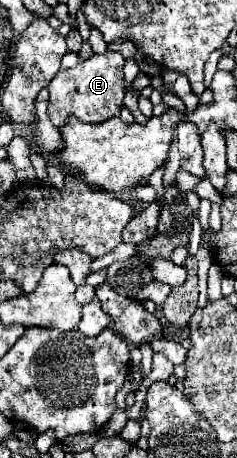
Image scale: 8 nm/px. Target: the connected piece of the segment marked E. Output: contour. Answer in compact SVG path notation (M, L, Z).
M107 50L105 54L93 54L89 60L79 62L71 70L59 70L49 82L49 118L61 128L69 114L75 114L83 122L103 122L111 116L119 116L125 98L125 78L123 78L123 56L119 52Z

